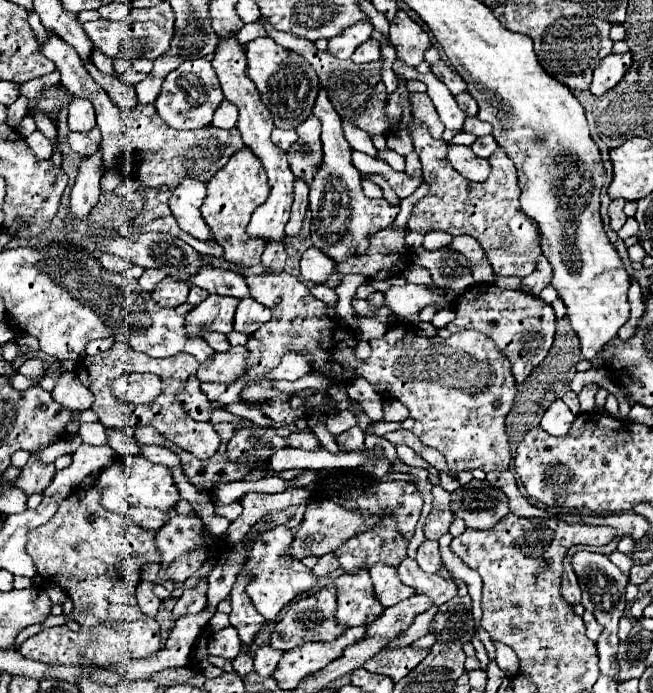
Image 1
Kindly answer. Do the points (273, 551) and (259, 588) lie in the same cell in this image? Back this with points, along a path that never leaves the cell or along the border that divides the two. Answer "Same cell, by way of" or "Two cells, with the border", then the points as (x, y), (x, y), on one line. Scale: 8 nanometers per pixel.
Same cell, by way of (265, 570)

